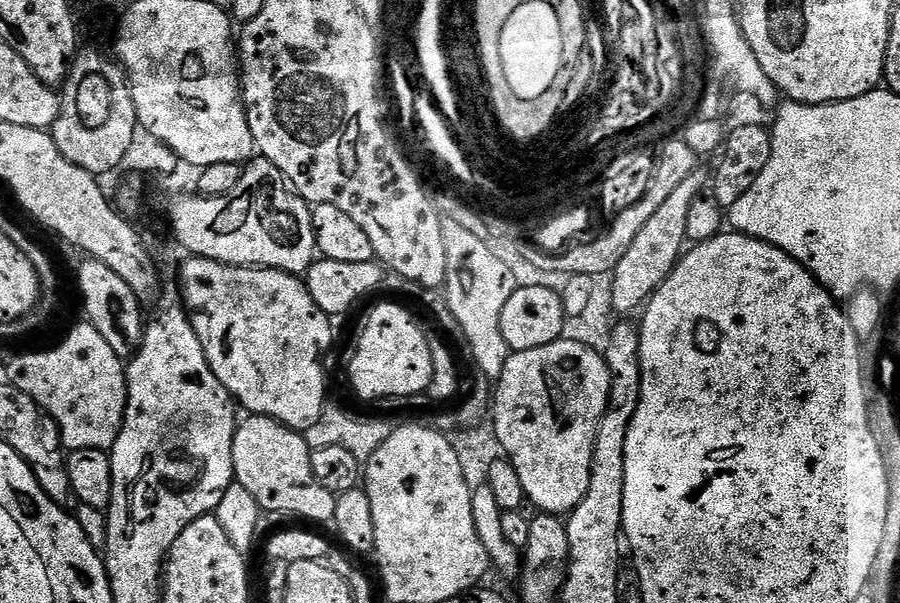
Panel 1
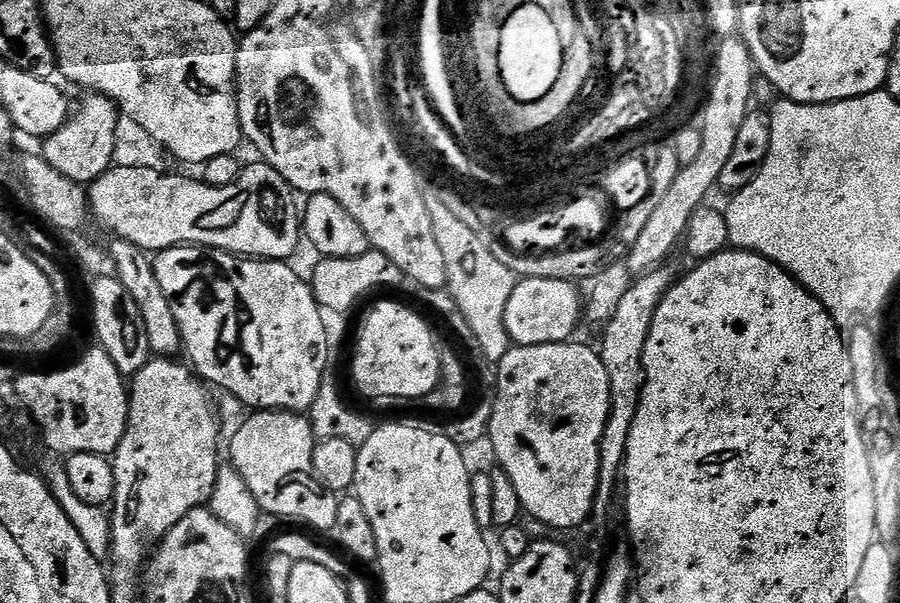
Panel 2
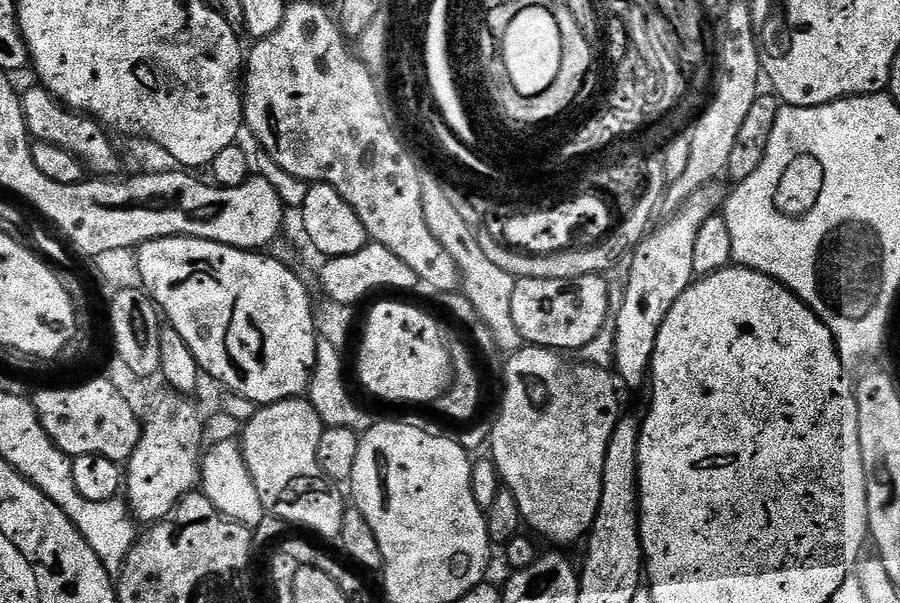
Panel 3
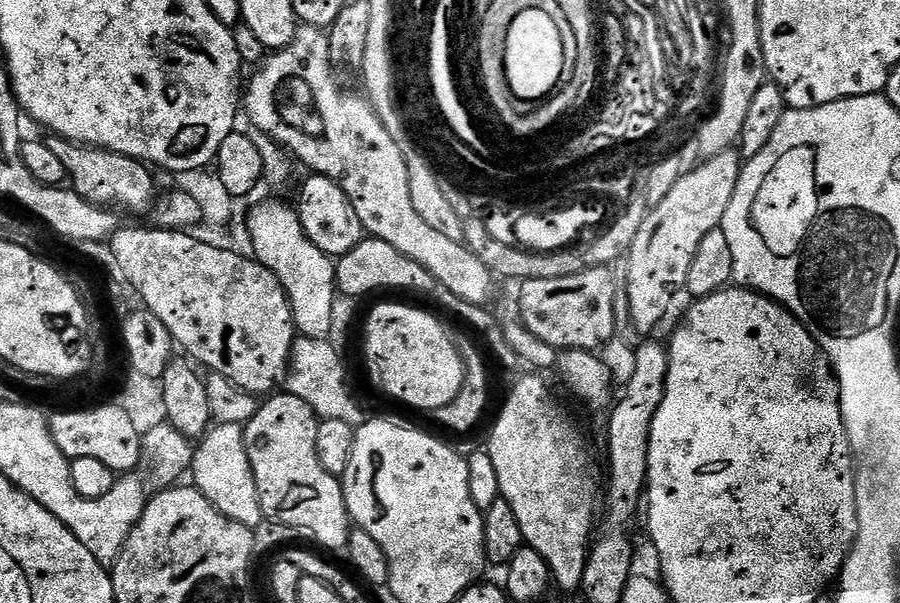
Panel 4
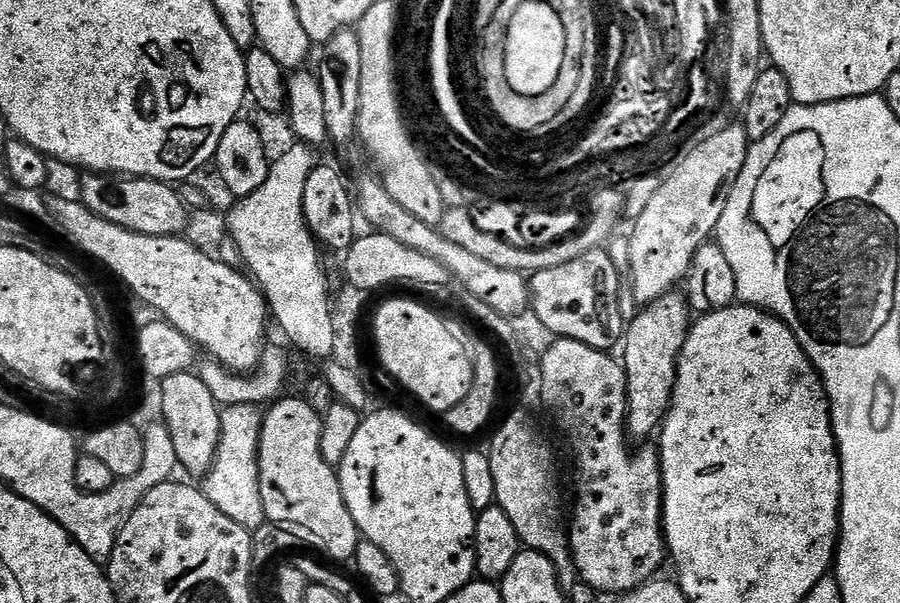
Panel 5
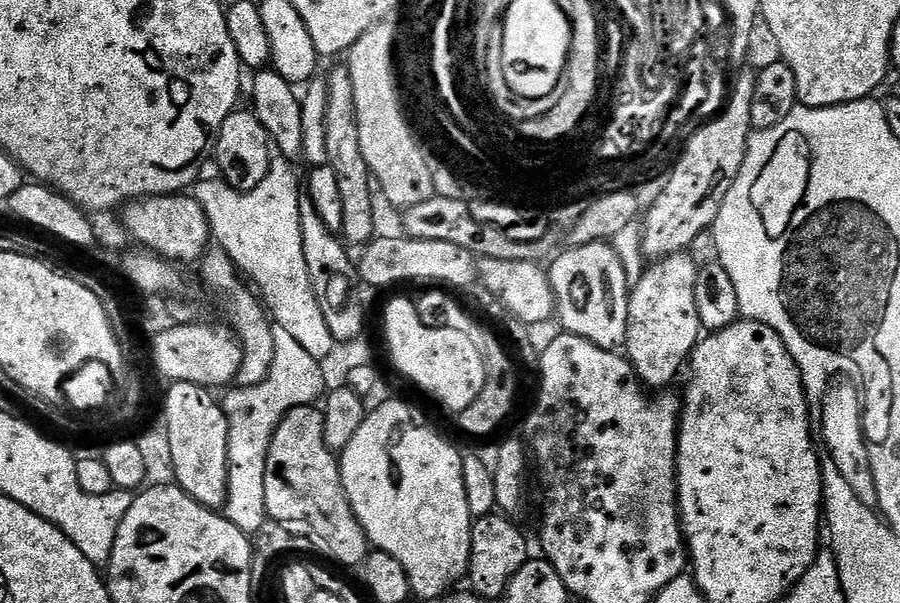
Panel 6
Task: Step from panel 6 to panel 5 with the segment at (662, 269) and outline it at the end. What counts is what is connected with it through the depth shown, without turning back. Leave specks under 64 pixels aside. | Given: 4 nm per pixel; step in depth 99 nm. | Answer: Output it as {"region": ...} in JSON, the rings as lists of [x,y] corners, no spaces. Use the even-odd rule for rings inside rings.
{"region":[[[669,294],[641,307],[622,337],[622,363],[628,387],[628,418],[626,432],[633,441],[644,442],[647,436],[659,433],[676,385],[676,367],[682,346],[688,337],[690,309],[683,295]]]}

